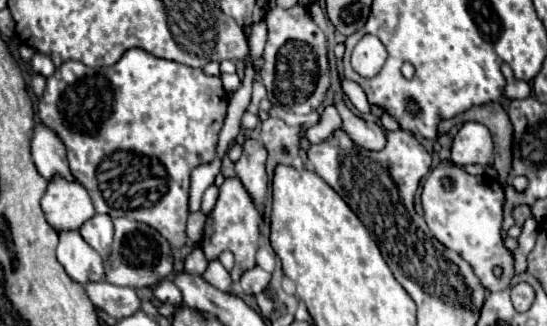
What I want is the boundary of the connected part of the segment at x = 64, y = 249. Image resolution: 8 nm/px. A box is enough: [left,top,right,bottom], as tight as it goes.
[57,232,105,286]

